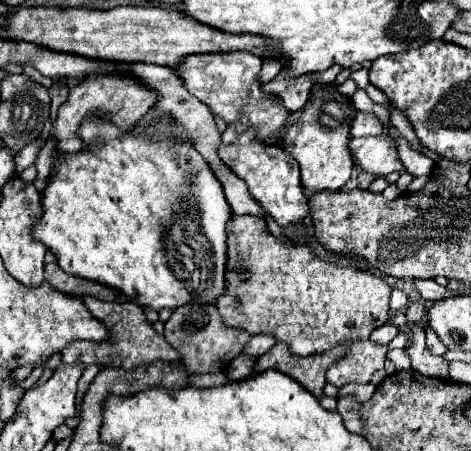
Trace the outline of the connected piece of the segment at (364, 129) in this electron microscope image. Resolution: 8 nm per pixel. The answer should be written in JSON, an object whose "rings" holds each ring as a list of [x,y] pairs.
{"rings":[[[362,111],[356,113],[356,119],[350,129],[352,137],[368,137],[368,135],[382,135],[382,133],[384,133],[384,127],[376,115],[362,113]]]}

